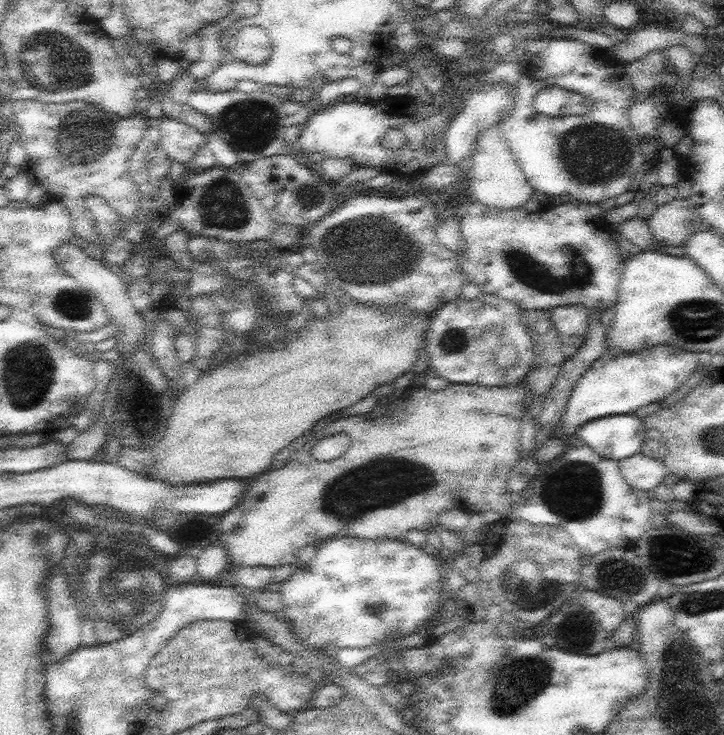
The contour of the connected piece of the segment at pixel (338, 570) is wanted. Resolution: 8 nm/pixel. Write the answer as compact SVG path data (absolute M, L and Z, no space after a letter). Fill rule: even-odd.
M340 537L318 545L317 553L308 562L308 566L296 569L294 574L289 576L284 582L276 584L274 589L282 594L282 600L284 601L284 606L279 613L280 616L288 623L288 627L296 633L296 640L300 639L306 647L324 648L326 646L338 646L338 648L368 648L378 640L384 641L391 632L393 634L402 632L403 636L410 635L418 630L418 626L429 620L433 613L440 608L443 586L442 576L440 558L437 555L428 554L422 547L412 545L412 543L406 540L390 539L390 537L376 540L364 540L360 537Z

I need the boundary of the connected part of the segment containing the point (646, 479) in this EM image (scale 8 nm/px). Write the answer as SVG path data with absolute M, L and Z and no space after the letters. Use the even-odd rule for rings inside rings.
M641 452L619 460L619 463L626 483L638 490L652 492L669 474L662 459L650 458Z

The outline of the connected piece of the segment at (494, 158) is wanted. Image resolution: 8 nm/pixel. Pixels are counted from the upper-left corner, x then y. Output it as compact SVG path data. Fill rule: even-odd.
M492 124L484 128L476 140L476 150L472 156L473 165L470 168L472 197L476 203L490 209L500 211L514 211L523 208L530 198L533 198L535 189L530 184L520 163L514 158L511 148L502 132L501 124Z

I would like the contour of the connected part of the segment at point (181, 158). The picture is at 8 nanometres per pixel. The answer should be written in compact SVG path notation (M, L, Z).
M164 114L157 118L160 120L162 147L168 159L185 165L190 163L194 153L206 143L206 134L185 124L184 119L175 119Z

